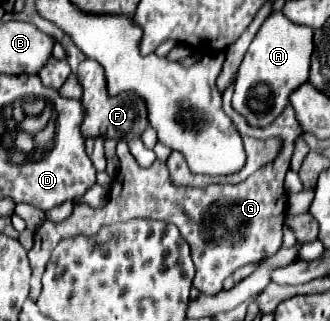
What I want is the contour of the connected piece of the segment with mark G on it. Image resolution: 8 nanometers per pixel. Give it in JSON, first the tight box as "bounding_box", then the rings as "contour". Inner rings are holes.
{"bounding_box":[29,86,303,300],"contour":[[[230,86],[223,92],[223,110],[235,122],[240,135],[261,138],[261,140],[281,138],[281,156],[277,156],[277,160],[265,164],[265,168],[259,168],[257,172],[253,172],[253,176],[249,176],[247,180],[239,184],[213,184],[207,188],[187,188],[187,186],[175,186],[171,182],[165,162],[155,160],[149,168],[141,168],[137,160],[131,156],[127,142],[121,140],[117,144],[117,156],[121,162],[117,174],[125,179],[111,190],[111,200],[103,208],[77,204],[73,214],[67,220],[57,224],[47,220],[35,230],[33,248],[29,250],[29,260],[33,268],[31,292],[29,292],[31,300],[37,300],[41,292],[41,274],[45,270],[45,262],[49,260],[59,240],[77,236],[77,234],[93,236],[101,226],[129,220],[129,218],[165,220],[179,228],[181,236],[191,246],[191,256],[197,268],[193,286],[201,294],[221,292],[223,280],[231,276],[235,270],[239,270],[241,266],[249,262],[259,262],[281,248],[283,220],[285,220],[285,206],[287,206],[287,192],[283,188],[283,178],[285,178],[285,172],[289,170],[293,142],[303,132],[291,106],[287,106],[285,112],[281,112],[281,116],[277,116],[277,120],[269,124],[269,128],[249,128],[249,122],[231,106],[233,94],[234,86]]]}

